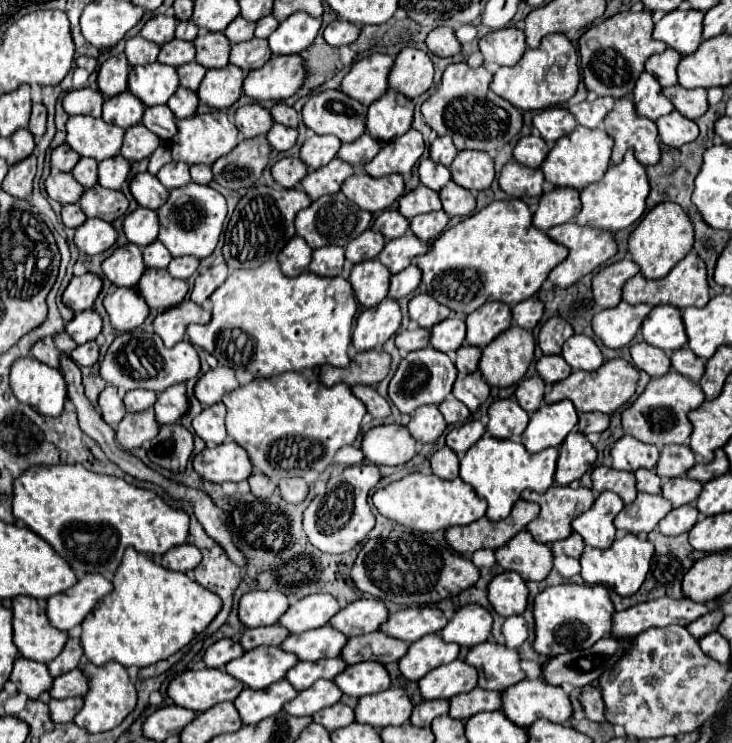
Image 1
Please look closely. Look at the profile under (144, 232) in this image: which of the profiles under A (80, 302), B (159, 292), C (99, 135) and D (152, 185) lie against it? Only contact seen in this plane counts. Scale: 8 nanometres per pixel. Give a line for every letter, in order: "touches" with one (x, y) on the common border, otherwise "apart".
A: apart
B: apart
C: apart
D: touches (148, 208)

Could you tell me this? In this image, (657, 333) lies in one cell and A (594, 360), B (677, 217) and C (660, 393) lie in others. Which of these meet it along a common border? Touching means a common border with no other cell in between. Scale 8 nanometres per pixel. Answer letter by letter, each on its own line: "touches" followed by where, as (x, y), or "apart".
A: apart
B: apart
C: apart

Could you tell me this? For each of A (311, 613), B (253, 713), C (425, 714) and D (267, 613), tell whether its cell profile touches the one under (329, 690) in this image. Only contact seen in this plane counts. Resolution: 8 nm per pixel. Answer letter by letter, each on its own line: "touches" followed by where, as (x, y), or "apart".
A: apart
B: touches (290, 701)
C: apart
D: apart

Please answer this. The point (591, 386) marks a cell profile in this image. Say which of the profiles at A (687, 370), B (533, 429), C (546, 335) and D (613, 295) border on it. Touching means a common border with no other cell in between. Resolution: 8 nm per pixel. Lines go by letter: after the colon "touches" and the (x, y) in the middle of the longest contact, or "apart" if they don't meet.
A: apart
B: touches (570, 401)
C: apart
D: apart

